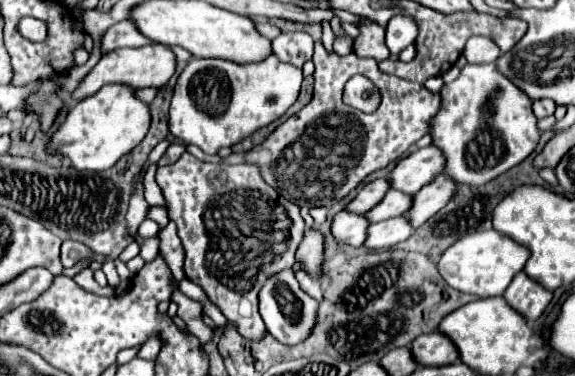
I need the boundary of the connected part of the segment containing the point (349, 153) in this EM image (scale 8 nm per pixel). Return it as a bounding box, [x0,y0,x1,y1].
[187,44,441,206]

